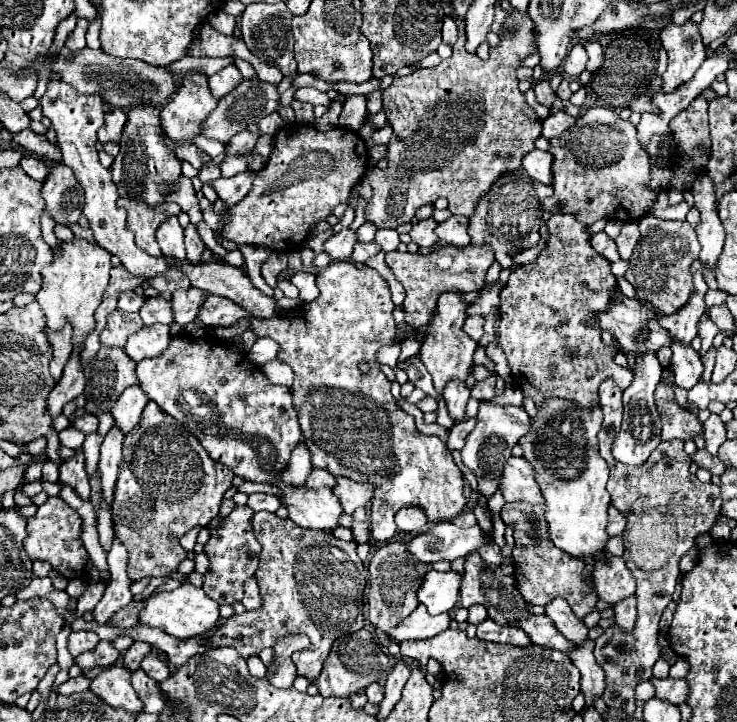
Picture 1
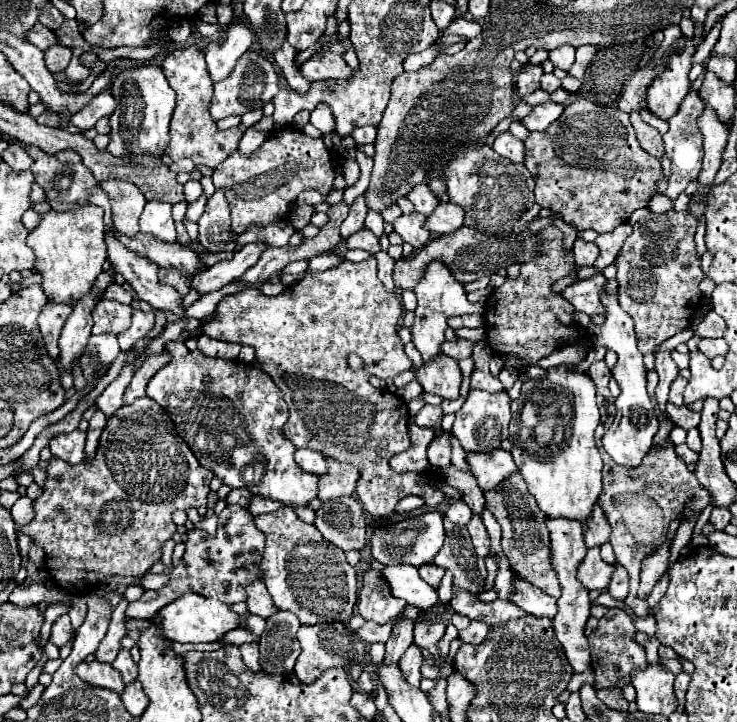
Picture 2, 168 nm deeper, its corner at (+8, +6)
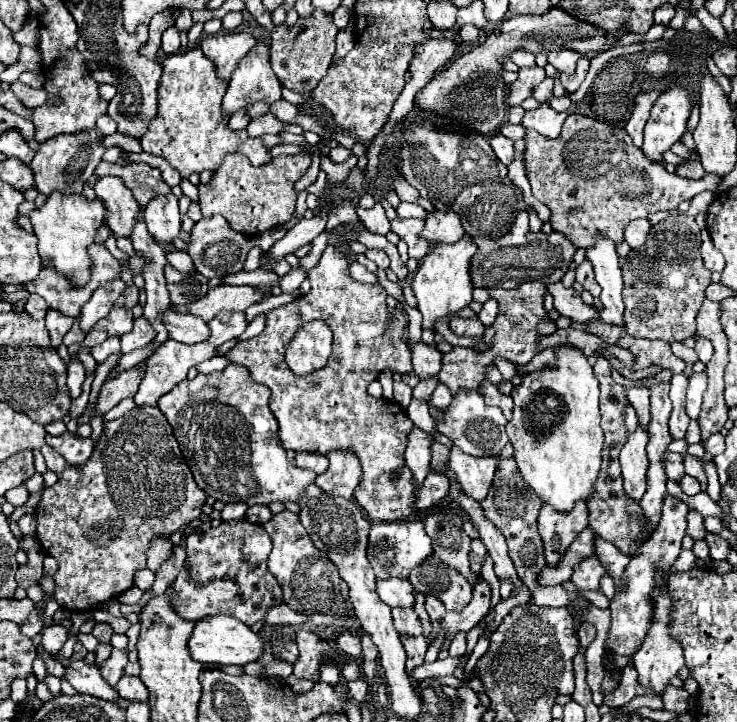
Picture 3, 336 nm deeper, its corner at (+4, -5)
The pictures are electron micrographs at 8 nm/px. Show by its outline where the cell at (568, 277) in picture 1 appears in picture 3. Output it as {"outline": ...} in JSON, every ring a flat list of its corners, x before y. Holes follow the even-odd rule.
{"outline":[[520,283,518,287,514,287,510,291,492,287,492,289,488,289,488,293,500,305,500,313,498,313,496,323,494,323,496,337,494,337,494,345,488,349,488,353,492,357,500,355,500,357,504,357,512,363,526,365,534,357,536,345,540,341,540,335,538,335,536,327,542,321,542,317,546,317,546,309,544,309,546,285,542,285,542,283]]}

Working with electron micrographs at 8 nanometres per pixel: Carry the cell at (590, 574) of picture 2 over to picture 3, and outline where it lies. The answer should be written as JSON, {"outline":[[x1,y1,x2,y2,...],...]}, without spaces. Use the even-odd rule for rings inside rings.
{"outline":[[588,557,588,559,584,559,584,561,580,561,576,567,574,567,574,571,572,571,572,581,574,581,574,585,578,587,578,589,582,589,582,591,588,591,588,589,592,589,592,591,598,591,600,587,598,587,598,581,600,581,600,577,606,573,606,569,602,567,602,563,596,559,596,557]]}

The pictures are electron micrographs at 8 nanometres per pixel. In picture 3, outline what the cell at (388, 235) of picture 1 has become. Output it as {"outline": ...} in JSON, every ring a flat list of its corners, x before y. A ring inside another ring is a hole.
{"outline":[[376,203,372,209,362,209,360,205,356,207,356,213,360,217,360,221,366,225,368,231,372,233,380,233,380,235,386,235,390,231,390,221,388,217,384,215,384,209,380,203]]}

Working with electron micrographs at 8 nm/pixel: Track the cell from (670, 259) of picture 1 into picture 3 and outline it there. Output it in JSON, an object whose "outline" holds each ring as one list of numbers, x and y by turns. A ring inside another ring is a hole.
{"outline":[[666,217,650,229,648,241,628,253,622,265,624,277,624,325,632,337,662,339,666,343,684,341,696,333,696,315,704,301,704,291,712,283,710,271,702,263,700,229,694,217]]}

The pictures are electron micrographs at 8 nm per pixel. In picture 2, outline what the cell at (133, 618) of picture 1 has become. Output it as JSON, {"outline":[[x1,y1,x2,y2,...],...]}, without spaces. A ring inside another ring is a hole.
{"outline":[[228,504,220,514,218,514,218,530,216,534,208,534,206,530,192,528,188,532,188,542,186,542,186,552,178,566,170,572,170,584,166,584,160,590,146,590,144,596,136,602,130,602,126,610,126,618,150,618,158,608,170,604,170,600,176,600,182,596,182,592,198,592,202,596,210,596,216,600,222,600,224,604,234,604,234,602,244,602,246,592,244,586,258,578,258,560,262,560,262,532,254,526,252,514,238,506,238,504]]}

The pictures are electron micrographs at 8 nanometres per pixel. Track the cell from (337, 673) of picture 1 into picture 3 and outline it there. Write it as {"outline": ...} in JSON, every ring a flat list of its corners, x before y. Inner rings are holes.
{"outline":[[298,629,296,645,300,655,292,667,298,679,318,681,318,669,320,669,318,665,322,657,326,657,330,663,336,663,338,667,344,667,350,661,346,655,342,655,342,651,338,651,338,645,334,643,334,639,326,641,308,629]]}

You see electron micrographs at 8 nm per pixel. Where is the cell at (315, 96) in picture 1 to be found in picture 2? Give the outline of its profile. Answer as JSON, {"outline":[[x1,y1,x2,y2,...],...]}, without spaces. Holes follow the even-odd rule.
{"outline":[[319,103,311,112,309,122,319,129,322,134,335,131,336,123,329,106]]}

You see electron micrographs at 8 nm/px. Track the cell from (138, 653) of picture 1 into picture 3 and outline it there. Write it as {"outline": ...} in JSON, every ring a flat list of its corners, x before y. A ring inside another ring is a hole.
{"outline":[[122,677,116,685,116,691,120,695,120,699,126,699,126,701,148,701,148,691,144,687,144,683,138,679,138,677]]}

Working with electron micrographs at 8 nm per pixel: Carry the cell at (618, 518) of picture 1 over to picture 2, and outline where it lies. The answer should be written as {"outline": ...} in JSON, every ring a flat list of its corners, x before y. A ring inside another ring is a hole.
{"outline":[[596,504,594,506,594,520,590,520,590,524,584,524,584,540,586,546,600,546,604,542,608,542,610,538,610,522,604,514,604,510]]}

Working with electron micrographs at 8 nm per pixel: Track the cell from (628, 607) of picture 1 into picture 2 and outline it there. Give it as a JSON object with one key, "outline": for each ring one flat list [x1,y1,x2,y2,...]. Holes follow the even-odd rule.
{"outline":[[616,564,616,572,614,572,612,580,610,580,608,592,610,592,610,596,614,600,624,600,626,594,628,594,628,572,620,564]]}

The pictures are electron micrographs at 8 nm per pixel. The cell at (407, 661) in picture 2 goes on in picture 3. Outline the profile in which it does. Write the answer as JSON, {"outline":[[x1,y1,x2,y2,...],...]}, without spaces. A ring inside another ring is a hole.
{"outline":[[400,633,400,641,406,649,406,671,412,671,414,667,422,665,424,663,424,653,428,649,428,643,426,643,426,637,424,635,418,635,418,637,408,637,408,635,402,635]]}

